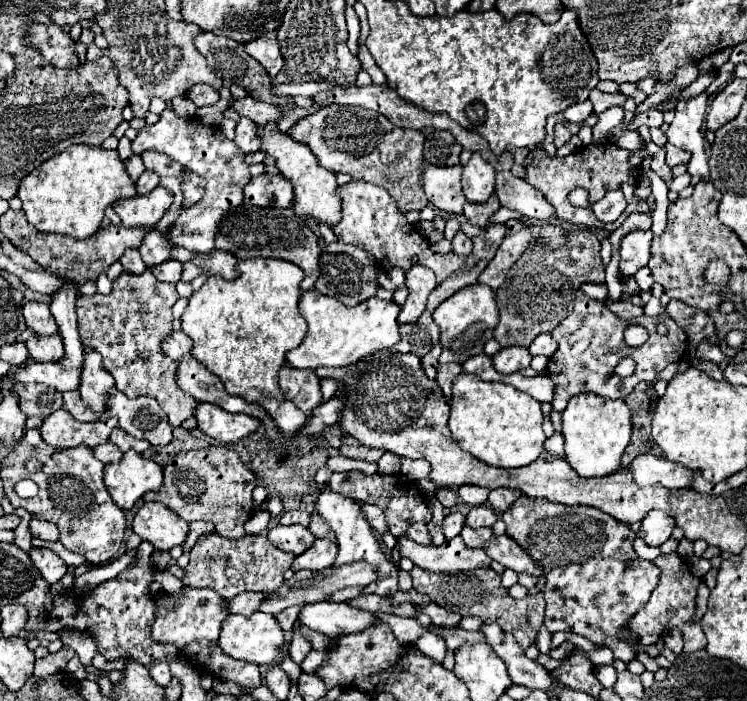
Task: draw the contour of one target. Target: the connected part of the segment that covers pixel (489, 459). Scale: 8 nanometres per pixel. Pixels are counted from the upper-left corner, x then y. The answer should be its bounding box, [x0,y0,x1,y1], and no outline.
[448,372,544,468]

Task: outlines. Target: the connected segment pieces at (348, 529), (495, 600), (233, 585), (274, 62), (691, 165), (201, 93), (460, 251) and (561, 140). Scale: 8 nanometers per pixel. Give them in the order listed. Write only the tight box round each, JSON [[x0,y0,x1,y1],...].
[[316,490,398,596],[412,566,544,648],[182,532,294,600],[244,32,284,78],[666,92,708,178],[188,84,220,106],[452,232,472,256],[554,122,572,148]]

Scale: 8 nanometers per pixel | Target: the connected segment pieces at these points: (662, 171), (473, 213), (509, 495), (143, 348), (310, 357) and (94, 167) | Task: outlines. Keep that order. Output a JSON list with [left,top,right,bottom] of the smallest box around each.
[[650,148,672,184],[464,194,500,228],[488,488,522,512],[78,270,198,426],[286,290,400,370],[18,144,136,238]]

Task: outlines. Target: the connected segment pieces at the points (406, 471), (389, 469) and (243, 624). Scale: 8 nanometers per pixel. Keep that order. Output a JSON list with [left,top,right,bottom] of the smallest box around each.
[[402,458,430,482],[380,452,400,474],[218,612,284,666]]

